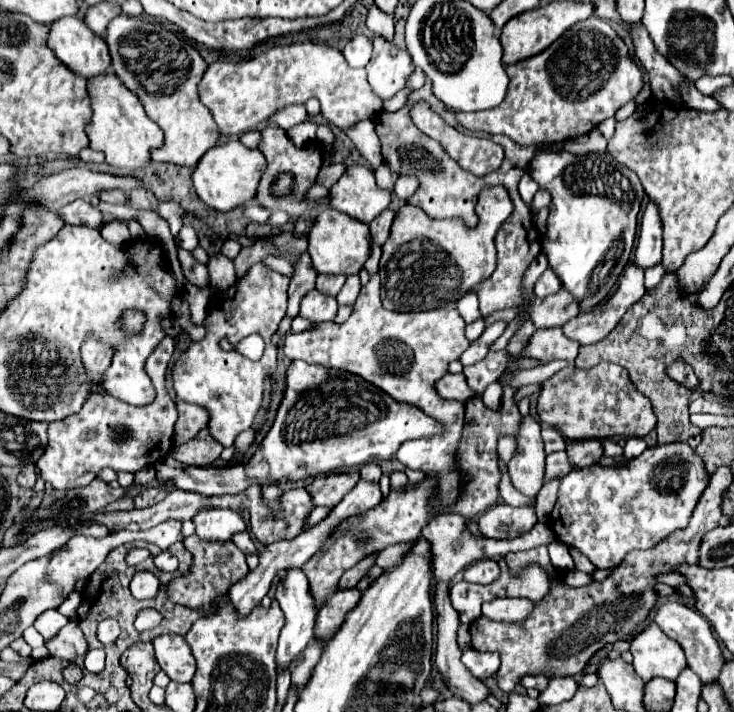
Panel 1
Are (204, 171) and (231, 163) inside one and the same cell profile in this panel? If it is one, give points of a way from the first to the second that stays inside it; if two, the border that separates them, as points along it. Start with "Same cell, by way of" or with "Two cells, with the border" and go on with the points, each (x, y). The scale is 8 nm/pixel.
Same cell, by way of (221, 180)

